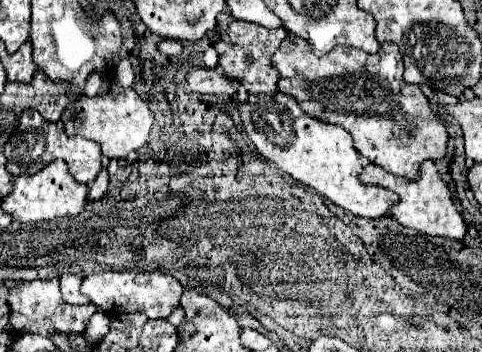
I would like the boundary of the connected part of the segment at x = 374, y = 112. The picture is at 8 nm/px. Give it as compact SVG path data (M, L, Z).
M287 33L287 39L281 43L281 47L275 51L275 55L271 59L273 59L271 61L273 67L281 75L281 79L279 79L281 93L295 97L305 113L311 113L313 117L341 125L353 137L355 149L363 157L367 157L371 163L381 165L385 171L389 171L393 175L415 179L419 163L423 163L425 159L435 161L445 155L447 129L431 113L429 101L423 95L423 91L419 89L419 85L409 85L403 81L403 59L401 59L399 47L395 43L381 43L381 47L375 55L369 55L355 47L337 45L327 55L317 57L305 39L297 37L293 33Z

